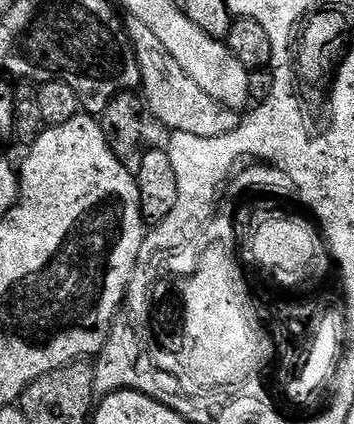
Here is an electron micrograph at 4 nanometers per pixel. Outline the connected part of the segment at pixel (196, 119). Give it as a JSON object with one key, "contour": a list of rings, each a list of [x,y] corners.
{"contour":[[[129,18],[124,21],[125,31],[129,33],[129,41],[135,50],[135,58],[139,62],[141,71],[140,91],[143,93],[145,106],[150,117],[153,116],[169,128],[170,133],[182,132],[183,134],[199,134],[199,138],[219,138],[219,134],[227,134],[235,130],[239,123],[238,109],[229,108],[219,103],[207,90],[202,90],[197,83],[191,82],[191,78],[167,54],[167,46],[151,34],[146,23]]]}

